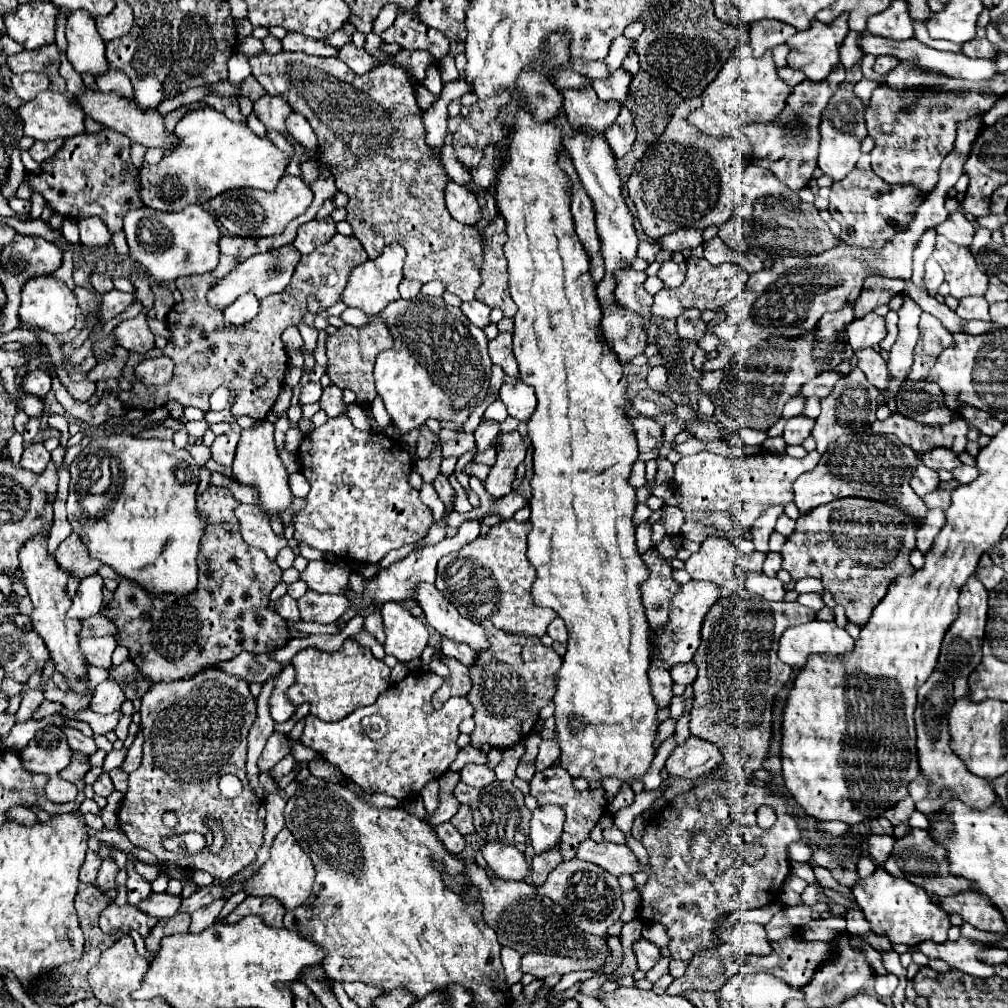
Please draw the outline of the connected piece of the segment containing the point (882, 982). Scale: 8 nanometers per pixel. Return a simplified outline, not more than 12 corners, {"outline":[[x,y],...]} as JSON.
{"outline":[[877,975],[875,993],[891,997],[899,979],[895,975]]}

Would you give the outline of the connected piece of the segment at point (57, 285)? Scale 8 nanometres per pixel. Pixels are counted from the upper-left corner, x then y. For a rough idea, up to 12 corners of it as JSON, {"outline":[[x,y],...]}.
{"outline":[[35,277],[19,317],[49,333],[77,321],[77,297],[61,279]]}

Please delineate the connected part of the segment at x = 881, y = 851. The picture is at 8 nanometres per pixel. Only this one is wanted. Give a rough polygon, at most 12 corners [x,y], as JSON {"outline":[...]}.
{"outline":[[869,835],[867,851],[883,865],[893,849],[893,837]]}

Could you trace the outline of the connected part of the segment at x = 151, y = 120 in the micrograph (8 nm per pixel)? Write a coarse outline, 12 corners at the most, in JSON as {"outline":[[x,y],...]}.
{"outline":[[87,89],[87,117],[165,153],[177,135],[157,109],[139,109],[117,93]]}

